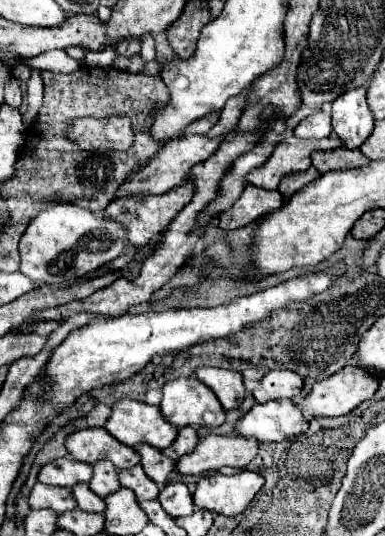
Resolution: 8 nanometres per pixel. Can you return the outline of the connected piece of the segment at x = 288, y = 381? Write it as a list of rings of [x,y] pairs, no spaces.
[[[269,371],[261,379],[261,385],[253,391],[253,395],[259,403],[265,403],[271,399],[295,397],[301,393],[301,389],[303,379],[295,371]]]

